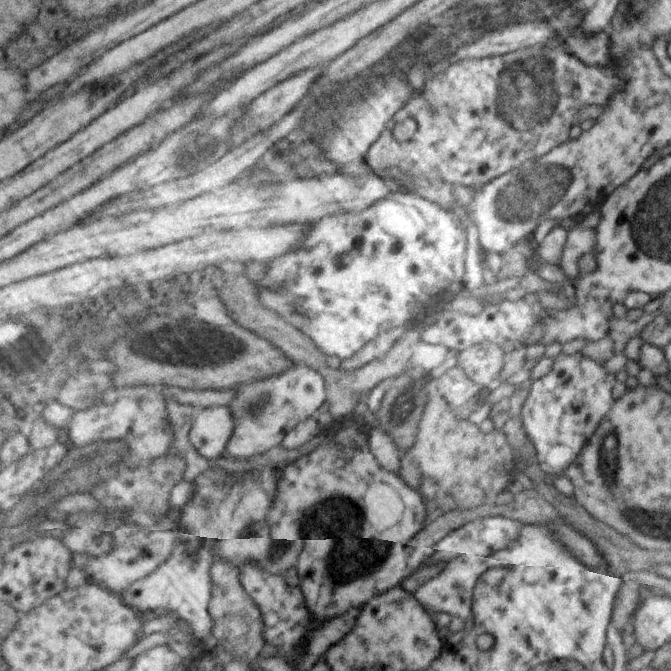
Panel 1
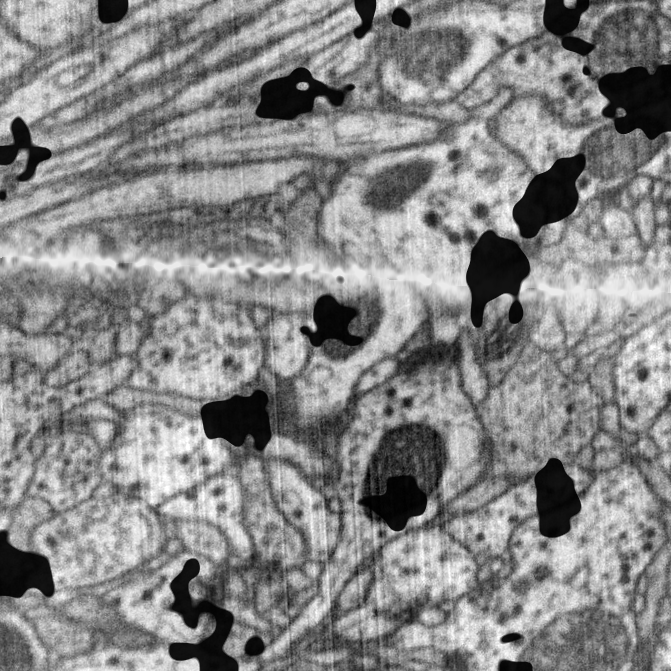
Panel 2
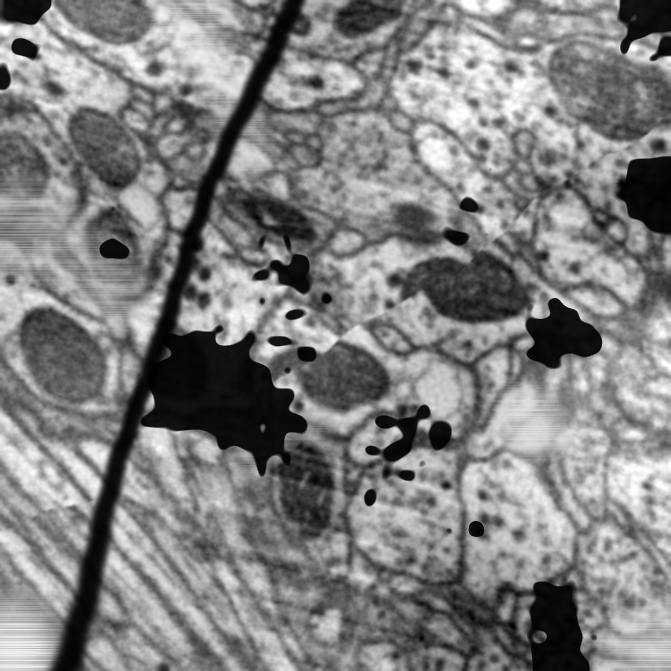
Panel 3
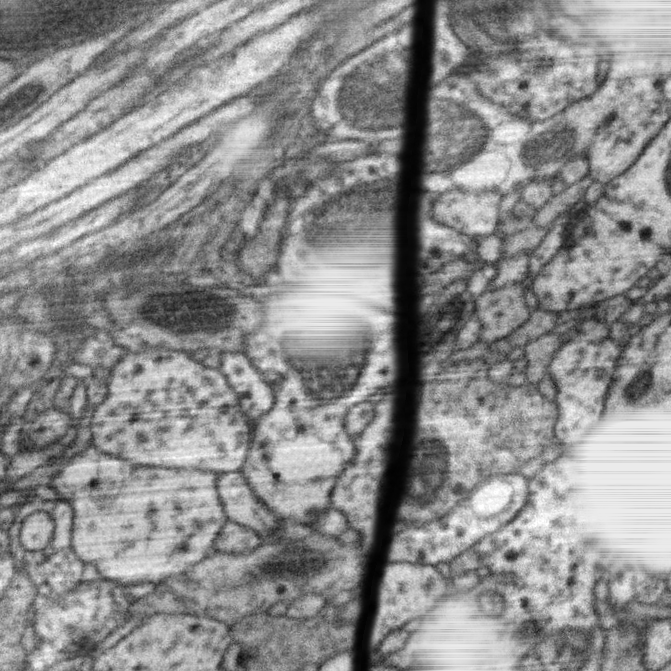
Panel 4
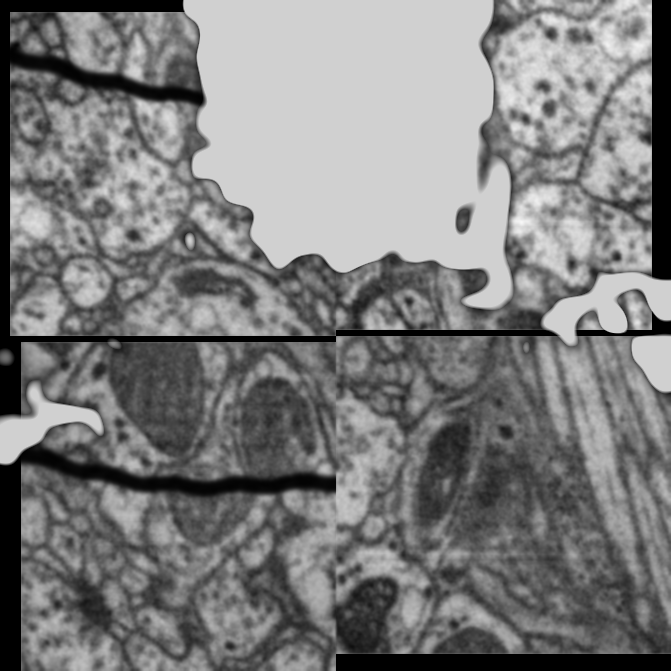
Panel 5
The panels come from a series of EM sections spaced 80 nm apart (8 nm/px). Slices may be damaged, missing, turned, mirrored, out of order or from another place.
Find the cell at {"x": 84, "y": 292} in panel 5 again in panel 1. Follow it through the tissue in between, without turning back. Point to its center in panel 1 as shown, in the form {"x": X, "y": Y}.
{"x": 657, "y": 620}

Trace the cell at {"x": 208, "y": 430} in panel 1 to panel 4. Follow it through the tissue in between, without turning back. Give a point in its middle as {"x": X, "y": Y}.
{"x": 258, "y": 398}

